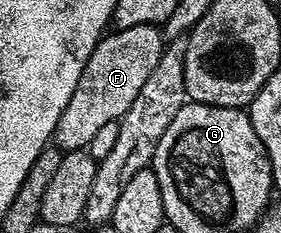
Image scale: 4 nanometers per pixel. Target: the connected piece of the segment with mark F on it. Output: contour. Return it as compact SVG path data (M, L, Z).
M145 24L137 27L127 27L116 30L116 35L112 33L104 34L98 46L95 47L93 54L87 62L87 70L83 73L83 80L79 82L79 87L75 93L63 117L59 123L55 124L54 142L61 152L82 151L90 148L93 137L97 137L99 130L104 125L122 120L123 115L137 101L137 95L141 89L145 89L145 81L155 72L165 50L164 32L155 25Z

